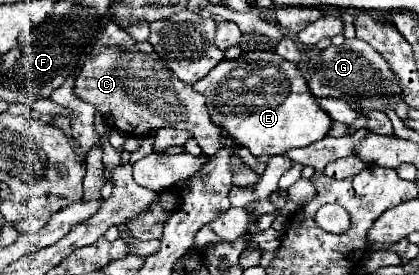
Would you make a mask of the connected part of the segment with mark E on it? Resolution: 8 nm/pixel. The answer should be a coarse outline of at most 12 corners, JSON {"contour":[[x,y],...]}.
{"contour":[[270,51],[222,61],[194,89],[256,157],[334,123],[298,65]]}

